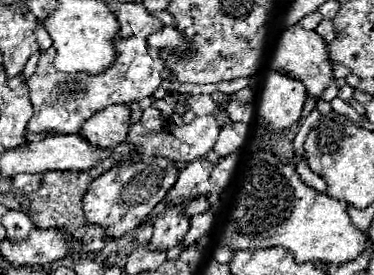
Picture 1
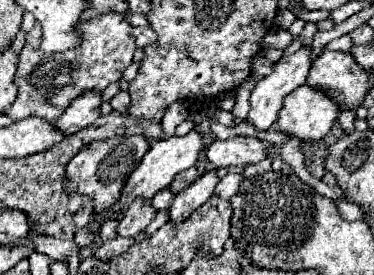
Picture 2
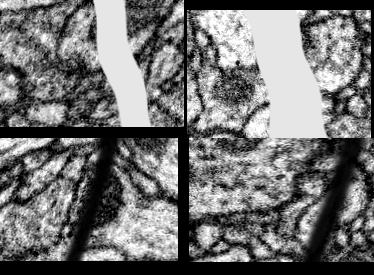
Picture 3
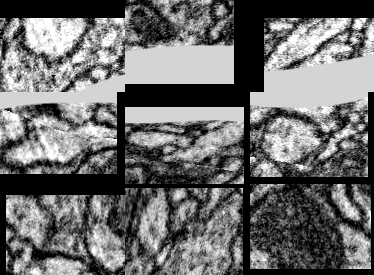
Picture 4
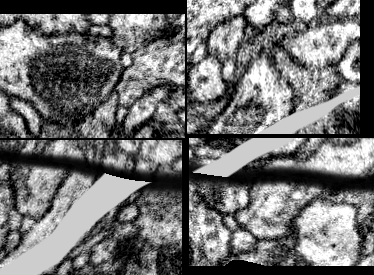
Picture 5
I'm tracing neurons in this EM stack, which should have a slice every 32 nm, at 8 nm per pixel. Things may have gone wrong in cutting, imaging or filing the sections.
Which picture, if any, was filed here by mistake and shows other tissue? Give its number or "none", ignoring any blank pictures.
none

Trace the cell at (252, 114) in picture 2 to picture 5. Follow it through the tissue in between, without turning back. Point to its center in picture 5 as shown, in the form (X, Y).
(66, 200)

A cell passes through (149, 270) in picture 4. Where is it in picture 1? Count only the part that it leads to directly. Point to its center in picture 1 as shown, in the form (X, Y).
(142, 259)

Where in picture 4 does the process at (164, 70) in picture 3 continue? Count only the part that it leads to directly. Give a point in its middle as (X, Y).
(153, 231)

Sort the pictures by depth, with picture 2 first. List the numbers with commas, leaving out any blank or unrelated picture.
2, 3, 1, 5, 4

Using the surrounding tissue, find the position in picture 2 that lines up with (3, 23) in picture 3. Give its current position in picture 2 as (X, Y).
(1, 168)

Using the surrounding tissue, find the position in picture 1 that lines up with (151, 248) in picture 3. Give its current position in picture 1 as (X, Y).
(315, 248)

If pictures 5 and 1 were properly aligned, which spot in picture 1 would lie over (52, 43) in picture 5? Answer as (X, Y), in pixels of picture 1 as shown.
(270, 238)

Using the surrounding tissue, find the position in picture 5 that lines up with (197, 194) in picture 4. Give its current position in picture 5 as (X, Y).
(164, 112)

